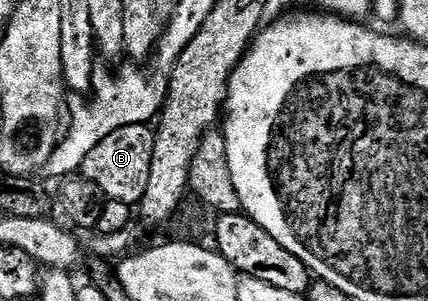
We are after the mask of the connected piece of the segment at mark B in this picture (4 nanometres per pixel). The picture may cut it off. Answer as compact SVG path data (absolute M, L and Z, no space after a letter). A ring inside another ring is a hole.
M148 124L125 125L109 133L109 137L105 137L105 141L101 141L101 145L97 145L89 153L89 157L85 157L81 173L89 181L97 181L108 199L138 205L145 197L145 189L149 185L149 167L153 165L154 144L155 133Z

